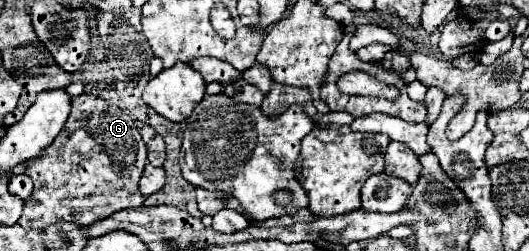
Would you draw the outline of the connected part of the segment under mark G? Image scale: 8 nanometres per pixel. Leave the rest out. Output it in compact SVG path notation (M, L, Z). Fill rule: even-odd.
M82 94L72 100L72 114L64 130L58 134L54 144L46 148L36 160L32 160L32 164L26 166L24 170L24 174L30 176L34 182L34 192L24 202L24 214L18 222L22 228L44 230L46 226L58 220L76 222L78 226L90 226L118 210L136 208L144 204L144 196L138 190L138 180L146 164L146 146L140 138L140 126L142 126L140 110L150 108L140 100L140 96L136 100L128 102L128 96L100 98L92 94Z

